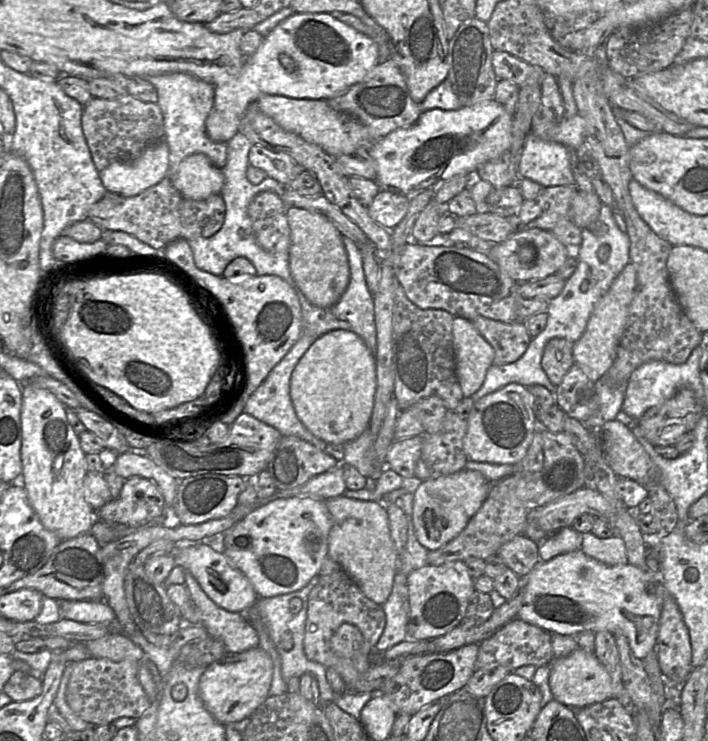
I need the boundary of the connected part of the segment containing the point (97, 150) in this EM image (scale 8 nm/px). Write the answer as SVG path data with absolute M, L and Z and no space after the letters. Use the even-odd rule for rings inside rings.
M131 94L113 99L93 97L83 108L82 130L93 163L101 172L115 161L131 161L148 146L164 139L164 119L157 103L143 102Z

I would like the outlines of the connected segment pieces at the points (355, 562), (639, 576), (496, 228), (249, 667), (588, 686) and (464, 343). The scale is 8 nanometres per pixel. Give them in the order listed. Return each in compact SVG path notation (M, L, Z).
M344 495L327 499L325 504L332 520L328 556L342 567L367 598L382 606L392 592L398 571L398 555L391 538L386 509L378 502Z
M579 549L564 553L549 561L540 561L529 574L519 577L522 581L523 604L517 618L541 627L552 633L567 636L578 636L581 632L601 631L612 635L623 635L628 639L634 656L644 660L656 652L659 620L663 599L659 594L659 572L650 569L644 571L629 563L623 565L606 565L587 555Z
M478 213L457 218L457 227L486 242L501 243L514 232L506 217L494 213Z
M257 646L235 653L228 652L210 664L199 680L199 696L210 714L223 725L251 717L269 697L273 676L273 662L269 654Z
M581 648L550 664L549 684L554 699L570 708L584 708L612 698L611 677L596 655Z
M454 317L452 332L456 375L463 396L471 397L493 365L494 349L468 319Z

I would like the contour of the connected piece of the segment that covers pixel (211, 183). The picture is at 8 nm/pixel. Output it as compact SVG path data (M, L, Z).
M196 153L184 158L177 166L172 166L168 176L171 183L183 199L205 200L212 195L221 194L225 182L223 170L218 168L210 158L203 153Z

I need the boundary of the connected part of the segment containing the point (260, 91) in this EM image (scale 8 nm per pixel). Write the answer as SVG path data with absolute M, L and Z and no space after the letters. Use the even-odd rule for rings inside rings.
M294 13L291 16L287 17L279 24L277 24L270 33L268 33L261 45L258 47L256 52L250 56L246 57L245 62L242 66L240 72L233 77L231 80L223 83L223 84L216 84L214 86L214 103L213 107L206 119L205 128L206 128L206 135L207 137L216 143L228 143L237 133L239 130L240 121L242 116L247 108L247 106L252 103L256 102L256 100L261 95L281 95L290 98L296 99L320 99L320 100L330 100L331 98L335 97L336 95L343 93L352 85L361 82L366 75L371 71L371 69L378 64L379 58L379 45L378 43L372 39L371 37L357 31L353 27L341 22L337 18L335 18L331 13ZM281 54L286 54L291 57L295 62L295 69L292 71L288 71L283 64L281 63L280 56Z

